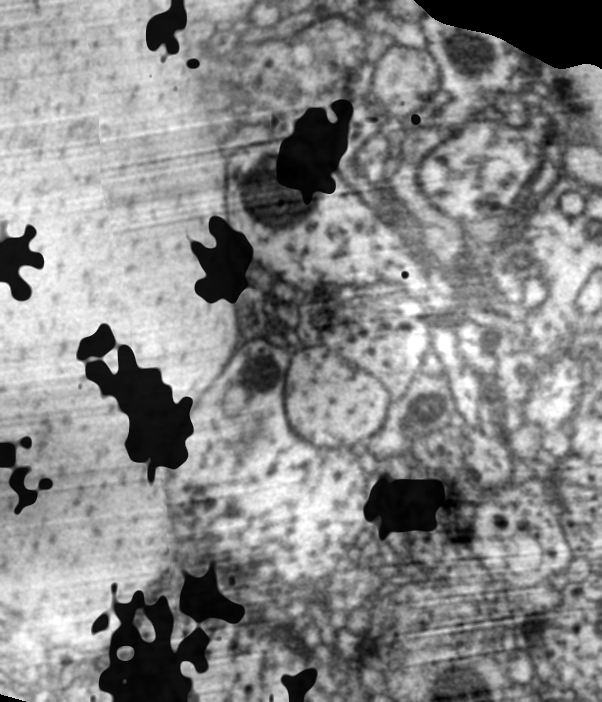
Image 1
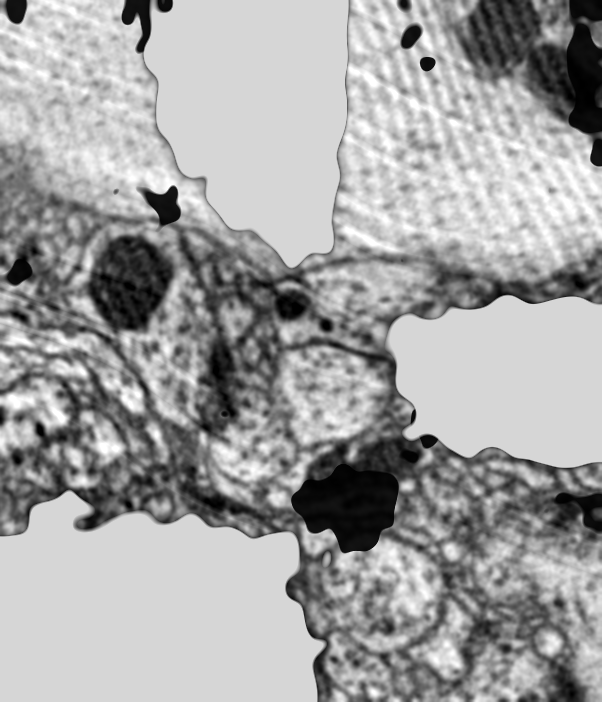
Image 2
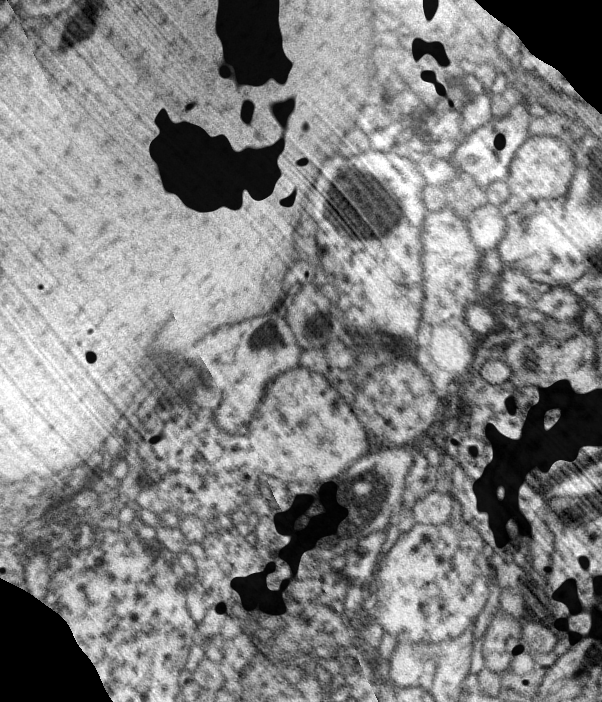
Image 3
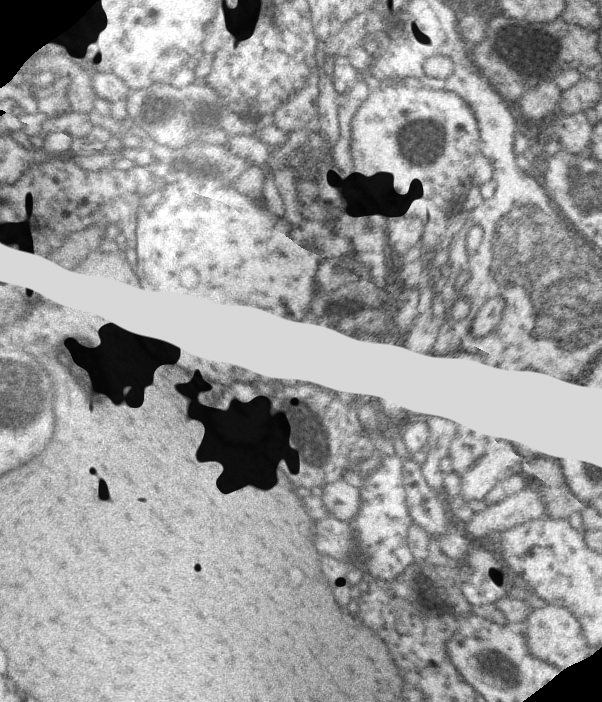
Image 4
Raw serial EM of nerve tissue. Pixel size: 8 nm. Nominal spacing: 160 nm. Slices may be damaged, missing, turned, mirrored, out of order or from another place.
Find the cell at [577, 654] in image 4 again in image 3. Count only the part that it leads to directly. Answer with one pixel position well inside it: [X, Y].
[544, 168]

